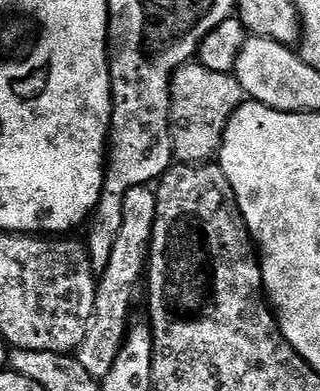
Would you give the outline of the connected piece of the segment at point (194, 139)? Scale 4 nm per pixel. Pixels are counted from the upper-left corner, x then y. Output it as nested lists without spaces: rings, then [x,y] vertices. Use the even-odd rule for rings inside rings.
[[[200,62],[183,65],[173,76],[171,88],[174,157],[183,164],[212,161],[220,153],[229,120],[246,96],[233,72],[211,70]]]

